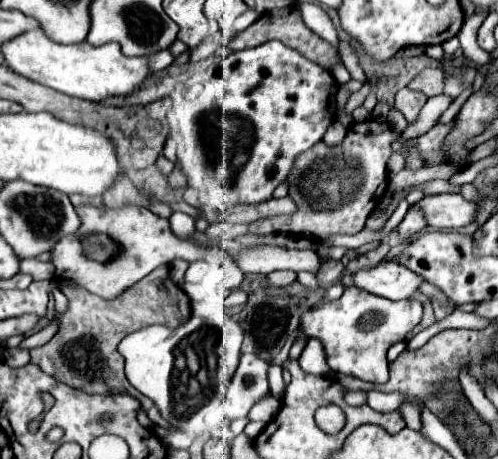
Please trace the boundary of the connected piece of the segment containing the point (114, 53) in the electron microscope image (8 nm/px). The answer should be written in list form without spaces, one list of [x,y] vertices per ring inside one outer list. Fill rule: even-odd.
[[[41,29],[23,33],[13,41],[7,41],[1,51],[5,53],[7,67],[11,67],[15,73],[55,91],[89,101],[129,97],[137,93],[151,75],[149,57],[125,57],[121,53],[121,45],[117,43],[105,43],[101,47],[93,47],[87,41],[77,45],[61,45],[51,41]]]

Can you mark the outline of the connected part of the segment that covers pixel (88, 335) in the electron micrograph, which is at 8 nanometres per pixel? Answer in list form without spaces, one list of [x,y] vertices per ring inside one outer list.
[[[163,265],[155,269],[149,277],[141,279],[137,285],[129,287],[123,295],[107,301],[93,293],[89,293],[83,287],[63,287],[63,293],[67,297],[67,309],[63,313],[55,313],[55,321],[59,323],[57,333],[51,337],[49,343],[29,349],[31,363],[41,367],[43,373],[51,375],[53,379],[73,387],[81,389],[91,395],[119,395],[127,393],[131,397],[137,397],[141,401],[141,407],[145,409],[147,417],[159,425],[165,427],[165,419],[133,385],[129,385],[125,377],[125,359],[117,353],[117,343],[151,323],[159,323],[165,327],[177,327],[185,323],[191,315],[189,309],[189,297],[187,293],[169,277],[169,267]]]

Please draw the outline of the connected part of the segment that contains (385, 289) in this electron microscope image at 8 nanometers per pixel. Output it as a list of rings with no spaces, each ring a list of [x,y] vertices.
[[[381,261],[371,269],[357,271],[353,275],[353,281],[359,289],[393,301],[411,299],[425,283],[421,275],[413,273],[411,269],[405,269],[403,265],[397,265],[395,261]]]

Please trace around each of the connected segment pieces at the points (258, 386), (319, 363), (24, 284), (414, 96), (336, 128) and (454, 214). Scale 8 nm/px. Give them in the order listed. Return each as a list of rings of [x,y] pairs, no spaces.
[[[241,355],[241,363],[233,375],[233,381],[227,389],[225,407],[229,419],[239,419],[249,413],[249,409],[261,401],[261,397],[267,397],[269,383],[267,383],[267,369],[269,363],[261,361],[253,355]]]
[[[315,339],[307,341],[307,345],[305,345],[305,349],[297,361],[299,361],[299,367],[309,375],[327,375],[329,373],[321,343]]]
[[[17,273],[11,281],[3,281],[1,289],[27,289],[31,285],[33,277],[25,275],[25,273]]]
[[[403,87],[403,89],[399,89],[399,93],[395,97],[395,109],[399,109],[409,123],[413,123],[413,121],[417,121],[425,101],[427,101],[425,93],[411,91],[411,89]]]
[[[333,123],[331,129],[325,133],[323,141],[325,141],[329,147],[337,147],[337,145],[343,143],[345,135],[347,135],[347,129],[345,129],[341,123]]]
[[[431,195],[419,201],[427,225],[433,229],[459,229],[475,221],[477,205],[463,195]]]

